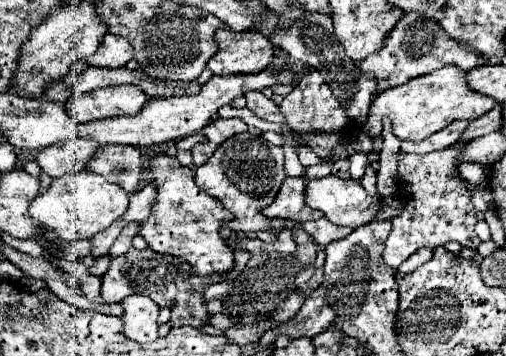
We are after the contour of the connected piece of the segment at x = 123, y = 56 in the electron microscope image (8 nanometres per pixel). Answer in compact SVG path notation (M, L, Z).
M110 32L102 38L98 52L86 58L90 66L100 66L100 68L120 68L120 66L126 66L128 60L132 60L132 46L128 38L122 38Z

